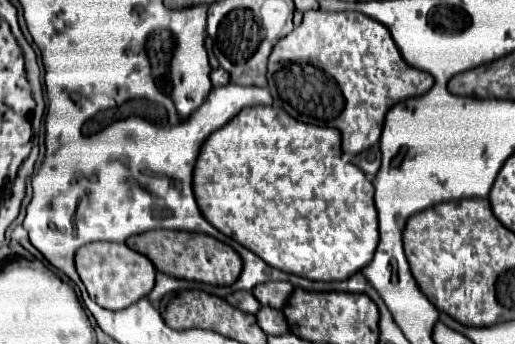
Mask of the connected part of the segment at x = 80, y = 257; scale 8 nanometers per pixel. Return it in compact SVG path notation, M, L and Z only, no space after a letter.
M96 241L82 245L74 255L74 263L90 299L104 309L126 309L128 305L146 297L154 287L156 269L150 259L138 251L132 251L124 243Z

